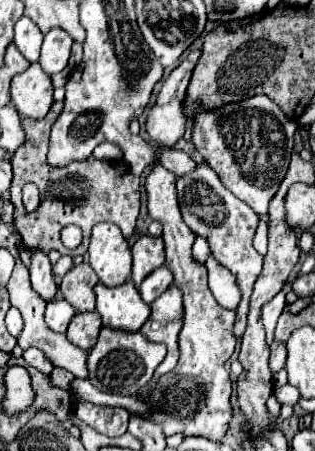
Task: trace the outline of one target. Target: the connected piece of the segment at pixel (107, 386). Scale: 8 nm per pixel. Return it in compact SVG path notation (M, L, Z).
M103 328L95 348L89 350L89 382L103 392L133 396L141 386L151 380L155 368L163 362L165 354L165 344L149 342L141 332L121 332L113 328Z

